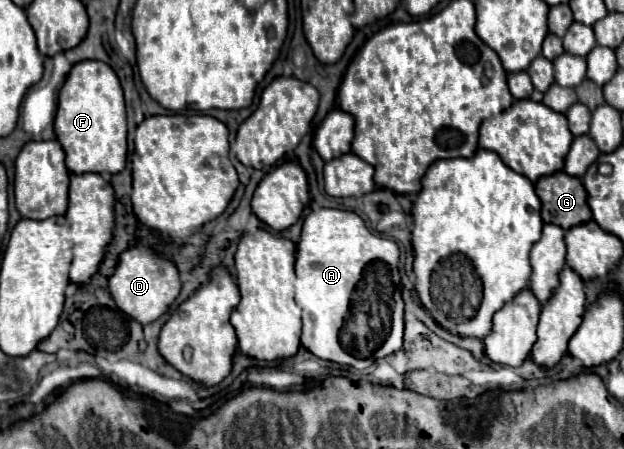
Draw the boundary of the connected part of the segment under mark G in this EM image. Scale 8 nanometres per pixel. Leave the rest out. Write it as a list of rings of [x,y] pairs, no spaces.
[[[555,172],[535,182],[535,192],[541,200],[543,222],[557,224],[563,230],[591,220],[587,206],[587,190],[583,182],[567,172]]]

